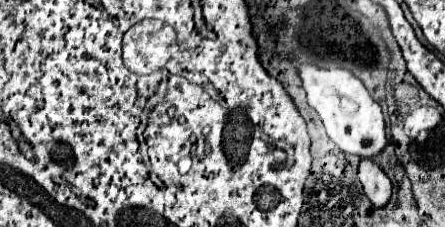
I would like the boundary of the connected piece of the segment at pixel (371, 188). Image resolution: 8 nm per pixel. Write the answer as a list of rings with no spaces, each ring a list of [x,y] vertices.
[[[361,157],[359,161],[359,169],[357,169],[357,177],[363,185],[365,195],[369,197],[369,201],[379,209],[385,207],[387,201],[391,199],[391,181],[389,177],[381,171],[381,167],[373,161],[373,159],[365,159]]]

